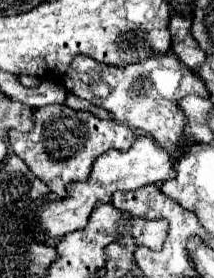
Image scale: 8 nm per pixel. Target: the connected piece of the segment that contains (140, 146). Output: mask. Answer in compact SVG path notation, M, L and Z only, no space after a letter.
M139 137L127 153L107 151L107 153L99 155L93 163L93 169L91 169L91 175L87 181L67 185L65 199L43 203L41 211L37 215L37 227L49 239L63 237L67 233L83 229L87 225L87 219L89 219L95 203L99 203L99 201L109 203L111 195L115 191L133 191L133 189L145 187L149 183L157 183L157 181L163 183L163 181L173 179L173 177L175 177L175 171L173 171L173 161L171 161L169 153L157 141L151 141L147 137Z

